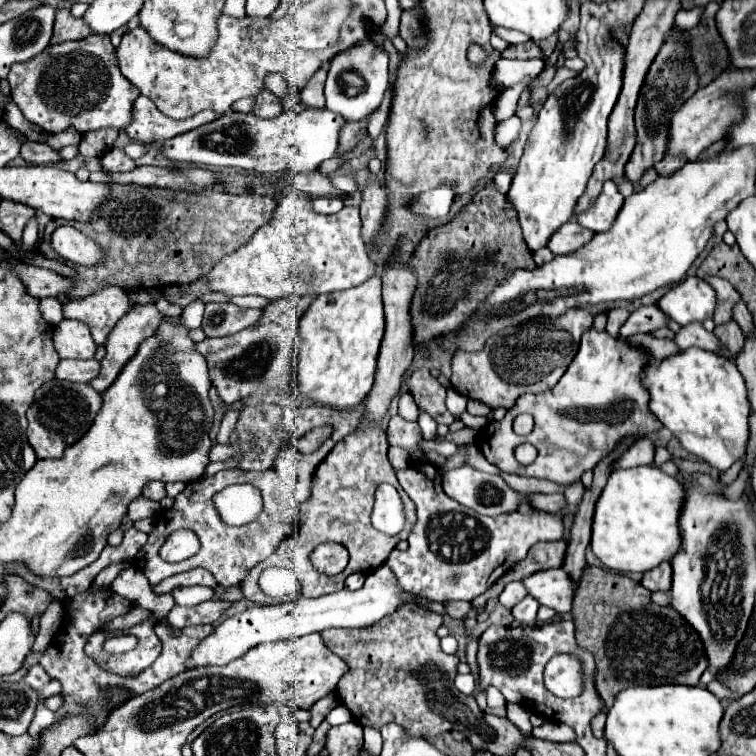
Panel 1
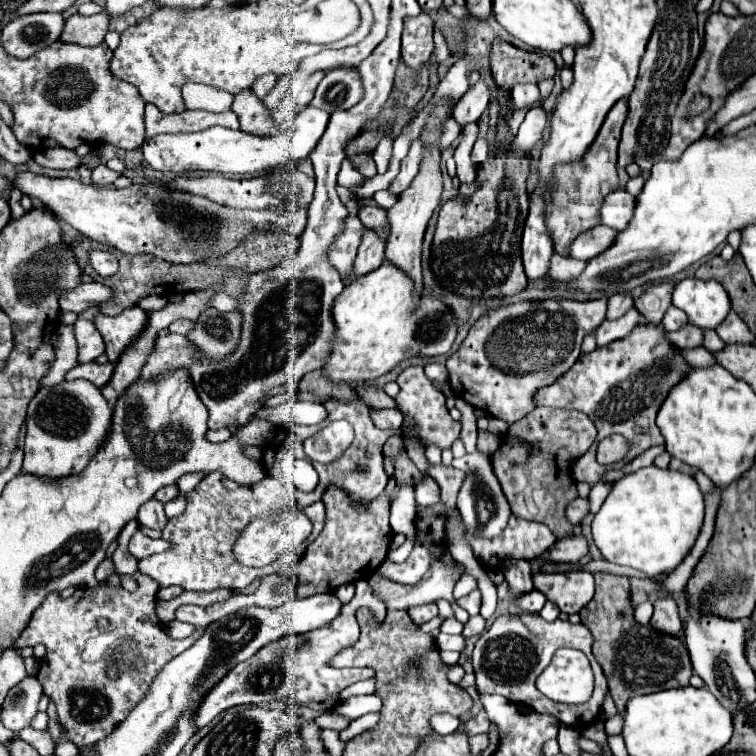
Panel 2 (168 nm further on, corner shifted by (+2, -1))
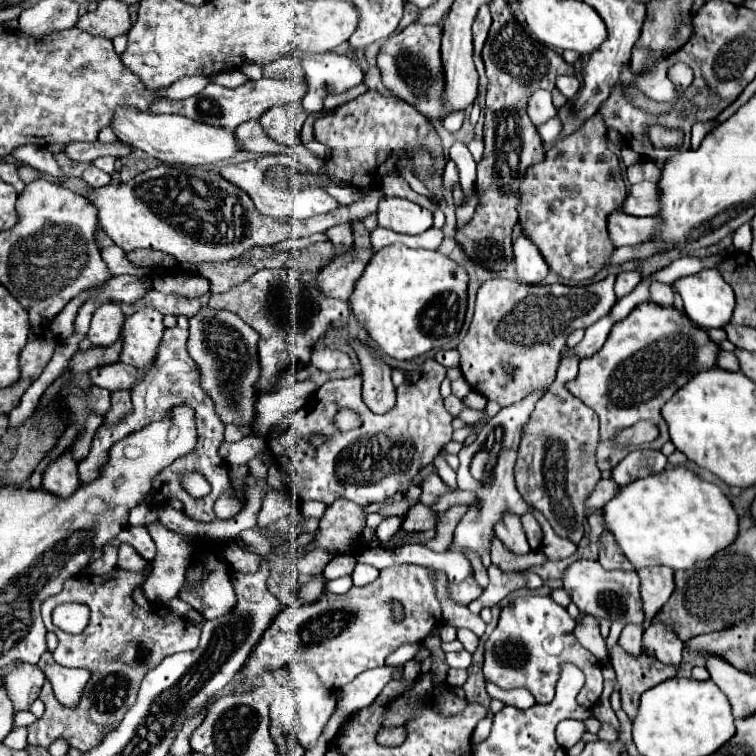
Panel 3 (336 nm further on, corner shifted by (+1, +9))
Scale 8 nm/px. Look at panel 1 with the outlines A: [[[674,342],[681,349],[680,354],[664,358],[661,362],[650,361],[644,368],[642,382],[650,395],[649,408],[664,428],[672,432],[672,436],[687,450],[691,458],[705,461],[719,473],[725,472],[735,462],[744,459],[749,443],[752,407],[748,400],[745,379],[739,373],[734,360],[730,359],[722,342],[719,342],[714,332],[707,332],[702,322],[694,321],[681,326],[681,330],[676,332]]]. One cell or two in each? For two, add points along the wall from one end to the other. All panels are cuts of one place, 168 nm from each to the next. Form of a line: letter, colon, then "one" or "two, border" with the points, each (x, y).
A: two, border (681, 351), (695, 346), (718, 355), (728, 356)

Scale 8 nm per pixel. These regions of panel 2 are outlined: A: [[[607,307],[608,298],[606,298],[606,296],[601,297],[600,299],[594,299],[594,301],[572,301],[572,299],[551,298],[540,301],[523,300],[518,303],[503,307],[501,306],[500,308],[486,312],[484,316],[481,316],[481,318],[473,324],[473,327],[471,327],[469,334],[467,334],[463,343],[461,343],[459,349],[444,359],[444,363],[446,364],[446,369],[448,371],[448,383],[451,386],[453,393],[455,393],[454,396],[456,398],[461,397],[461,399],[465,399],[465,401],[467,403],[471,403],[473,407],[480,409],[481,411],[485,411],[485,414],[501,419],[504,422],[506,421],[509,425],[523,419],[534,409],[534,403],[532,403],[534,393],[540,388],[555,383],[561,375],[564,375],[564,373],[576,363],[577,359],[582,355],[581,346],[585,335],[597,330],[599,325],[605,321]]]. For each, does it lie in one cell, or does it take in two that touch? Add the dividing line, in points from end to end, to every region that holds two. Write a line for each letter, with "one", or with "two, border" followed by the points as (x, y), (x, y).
A: one

